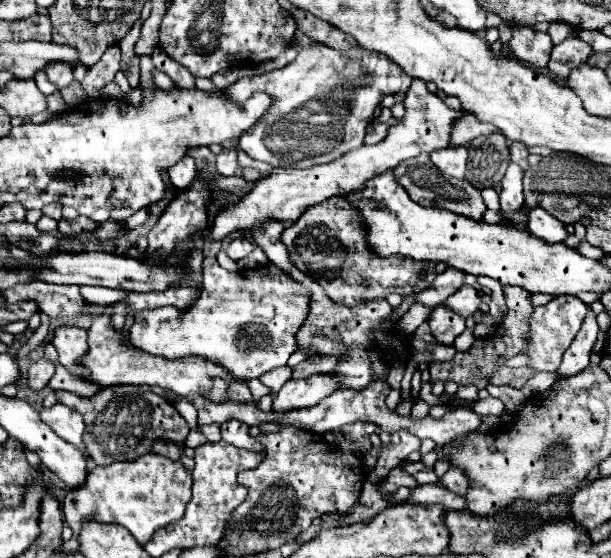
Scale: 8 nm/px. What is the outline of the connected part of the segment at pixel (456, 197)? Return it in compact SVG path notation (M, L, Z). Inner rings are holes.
M429 154L422 155L423 164L418 164L418 156L416 160L408 160L398 164L398 168L394 168L394 176L396 180L406 188L406 192L410 194L410 198L422 206L436 206L436 208L444 208L444 210L452 210L456 214L462 214L466 218L472 220L482 220L482 212L484 212L484 202L480 196L480 190L474 188L470 182L466 180L450 180L444 178L438 168L434 168L434 164L430 164Z

